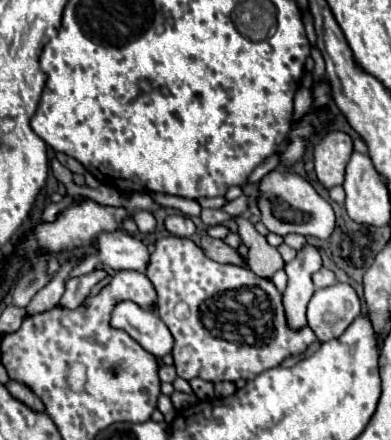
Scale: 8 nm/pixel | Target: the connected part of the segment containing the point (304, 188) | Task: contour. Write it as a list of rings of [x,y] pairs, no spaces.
[[[271,171],[261,183],[259,183],[259,209],[261,209],[261,221],[271,233],[277,233],[281,237],[289,233],[301,233],[301,235],[313,236],[319,239],[328,239],[334,231],[336,217],[331,205],[317,195],[317,191],[299,175],[285,173],[285,171]]]

